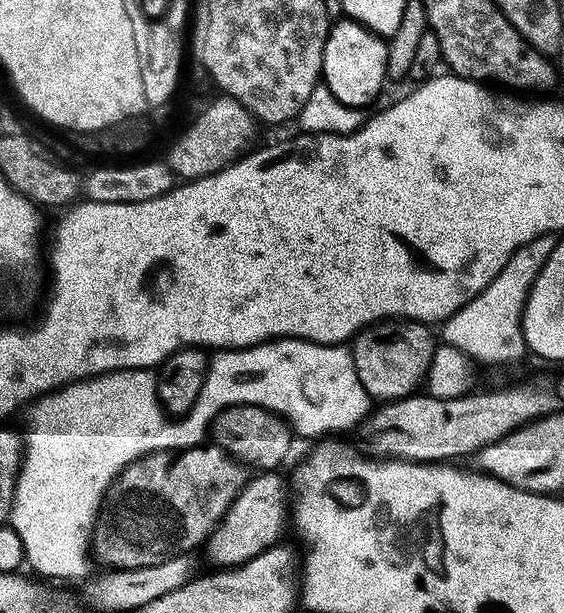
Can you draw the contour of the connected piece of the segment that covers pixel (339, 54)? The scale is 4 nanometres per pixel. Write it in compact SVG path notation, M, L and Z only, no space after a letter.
M339 19L332 24L325 39L322 84L349 108L363 109L383 89L388 80L386 71L388 42L371 33L358 21Z

